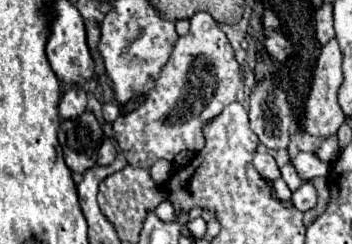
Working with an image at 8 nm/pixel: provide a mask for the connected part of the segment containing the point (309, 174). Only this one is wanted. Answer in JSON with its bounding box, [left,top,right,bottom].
[291,152,331,180]

